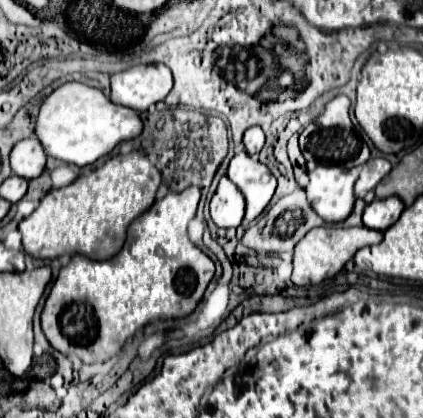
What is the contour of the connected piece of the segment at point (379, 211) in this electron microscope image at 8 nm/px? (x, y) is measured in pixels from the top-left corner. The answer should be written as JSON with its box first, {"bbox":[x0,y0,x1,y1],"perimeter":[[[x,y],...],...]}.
{"bbox":[364,197,404,231],"perimeter":[[[388,197],[388,199],[374,199],[370,205],[364,209],[364,225],[370,229],[384,231],[392,223],[398,221],[400,213],[404,211],[404,203],[398,197]]]}

